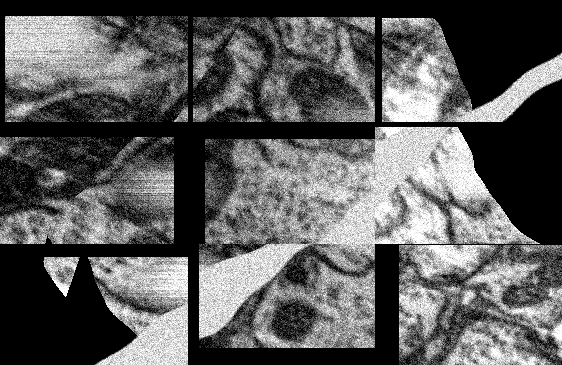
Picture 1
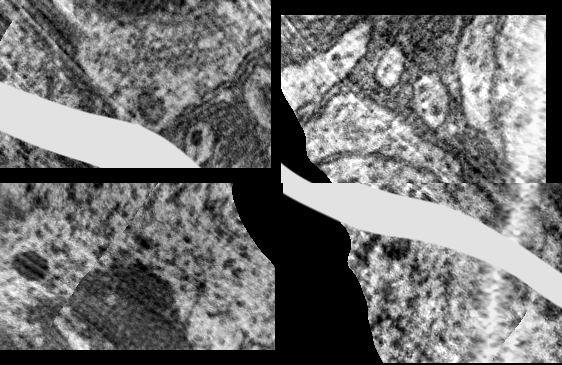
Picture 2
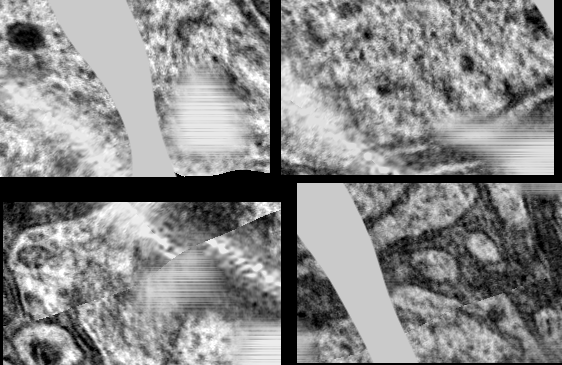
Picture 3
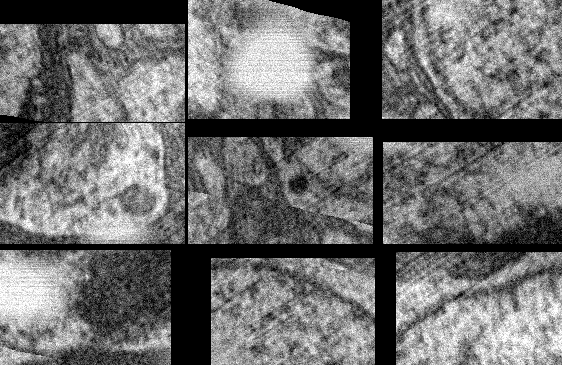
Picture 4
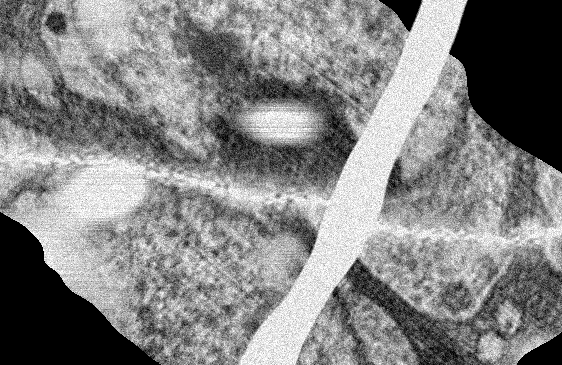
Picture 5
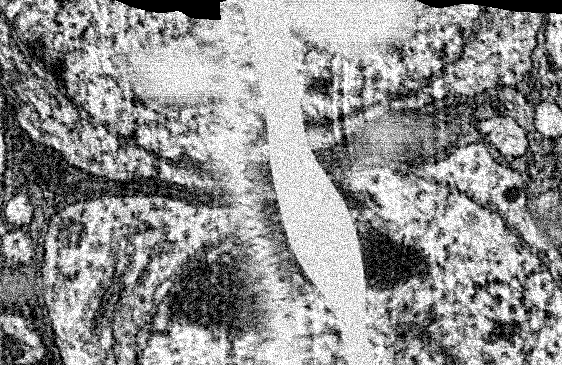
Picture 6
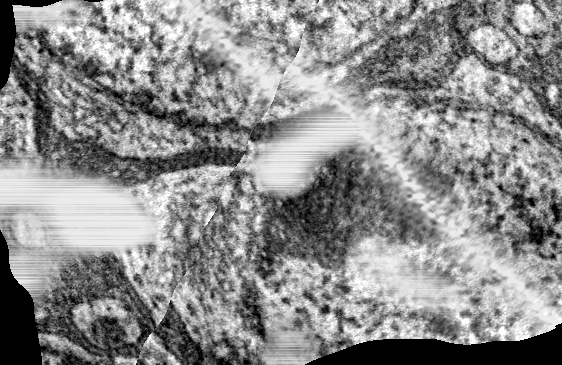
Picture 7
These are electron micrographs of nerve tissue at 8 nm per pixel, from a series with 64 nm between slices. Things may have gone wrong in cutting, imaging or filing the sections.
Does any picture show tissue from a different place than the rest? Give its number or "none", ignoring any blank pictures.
1

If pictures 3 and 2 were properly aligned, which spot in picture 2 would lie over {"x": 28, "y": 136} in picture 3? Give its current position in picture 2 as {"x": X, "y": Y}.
{"x": 166, "y": 239}

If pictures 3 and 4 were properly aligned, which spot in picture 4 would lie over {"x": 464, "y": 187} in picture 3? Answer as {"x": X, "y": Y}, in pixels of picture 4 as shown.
{"x": 130, "y": 98}

